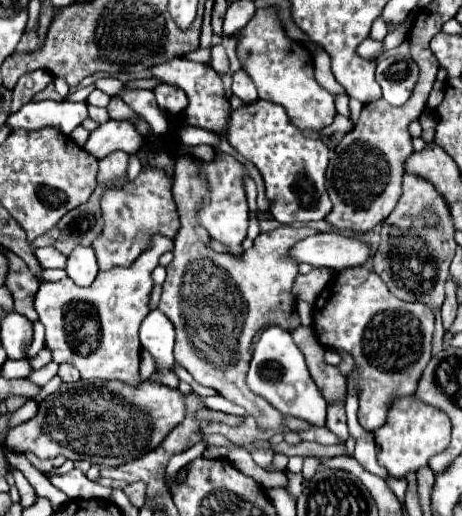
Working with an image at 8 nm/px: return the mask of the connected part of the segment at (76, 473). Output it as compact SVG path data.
M73 468L67 474L53 474L51 484L57 486L59 490L63 490L69 498L109 498L111 488L107 490L105 486L95 484L93 480L89 480L79 468Z

